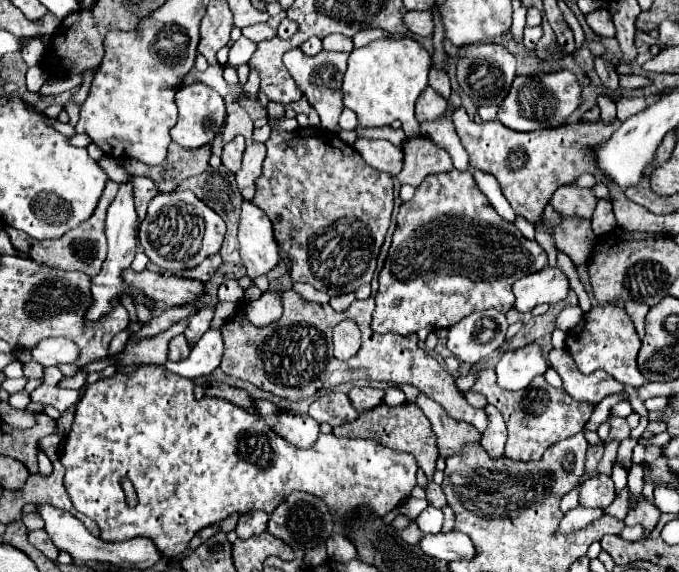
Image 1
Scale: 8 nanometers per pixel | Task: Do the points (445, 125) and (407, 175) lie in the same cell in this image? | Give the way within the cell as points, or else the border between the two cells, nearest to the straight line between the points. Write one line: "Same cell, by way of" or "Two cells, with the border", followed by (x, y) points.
Two cells, with the border (420, 136), (427, 137), (427, 139), (430, 139), (435, 145), (437, 145), (437, 147), (444, 149), (451, 156), (454, 168)

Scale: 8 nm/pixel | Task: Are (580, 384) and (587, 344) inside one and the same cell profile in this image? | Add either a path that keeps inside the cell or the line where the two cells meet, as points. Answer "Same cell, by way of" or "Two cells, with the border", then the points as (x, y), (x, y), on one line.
Two cells, with the border (565, 348), (581, 373), (588, 375), (593, 374), (595, 371), (603, 370), (624, 386)

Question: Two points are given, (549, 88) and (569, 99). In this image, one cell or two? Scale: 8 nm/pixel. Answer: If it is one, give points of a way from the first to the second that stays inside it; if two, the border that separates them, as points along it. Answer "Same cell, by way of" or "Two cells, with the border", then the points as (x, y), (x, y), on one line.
Same cell, by way of (559, 93)

